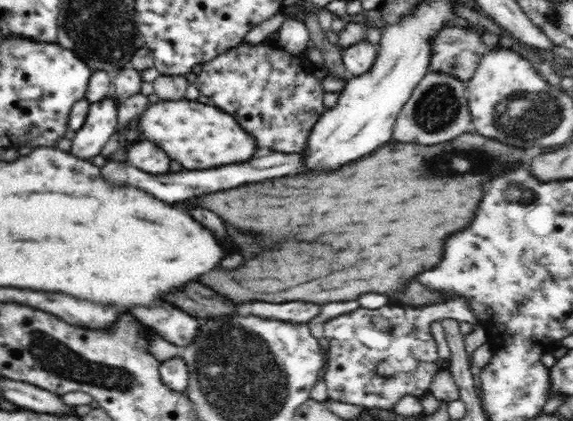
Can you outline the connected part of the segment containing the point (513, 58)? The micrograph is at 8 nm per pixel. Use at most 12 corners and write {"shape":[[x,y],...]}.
{"shape":[[515,51],[483,55],[465,84],[475,129],[501,133],[495,107],[549,83]]}

